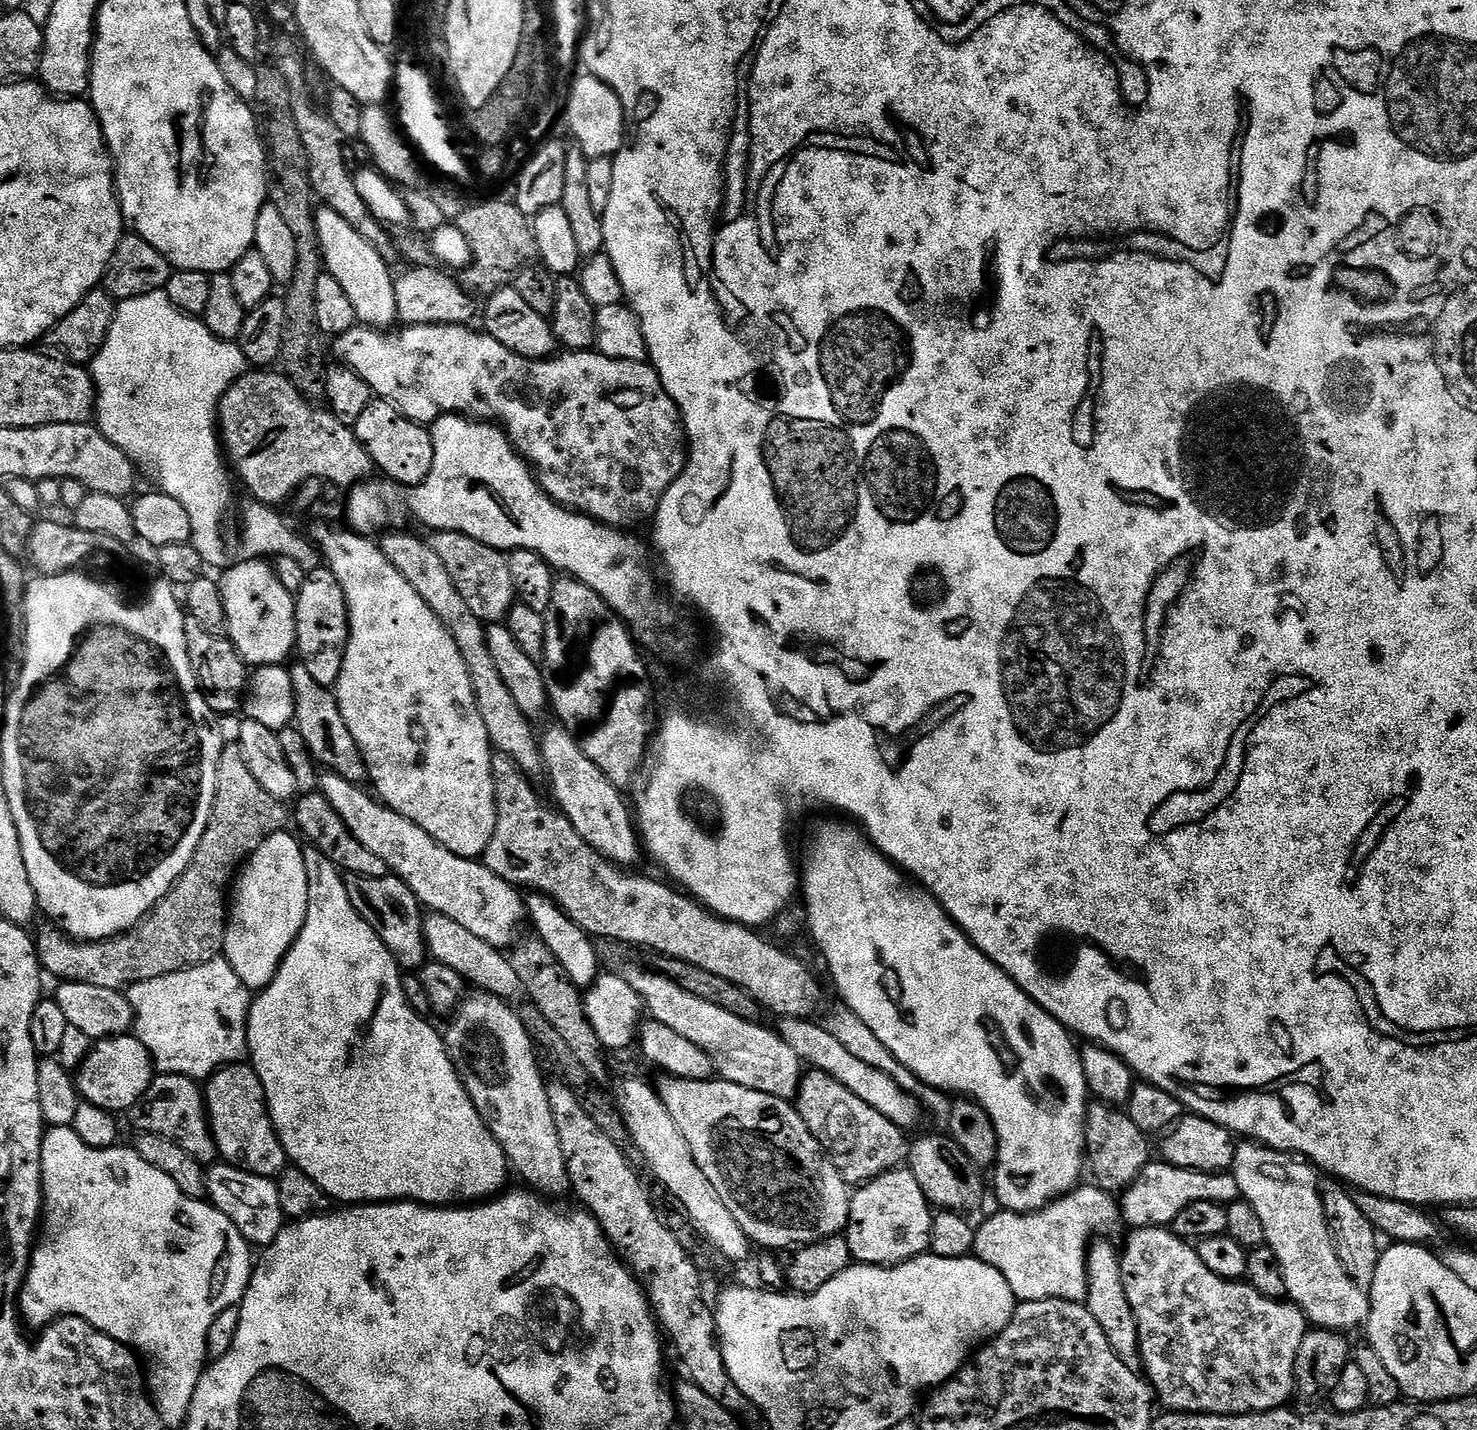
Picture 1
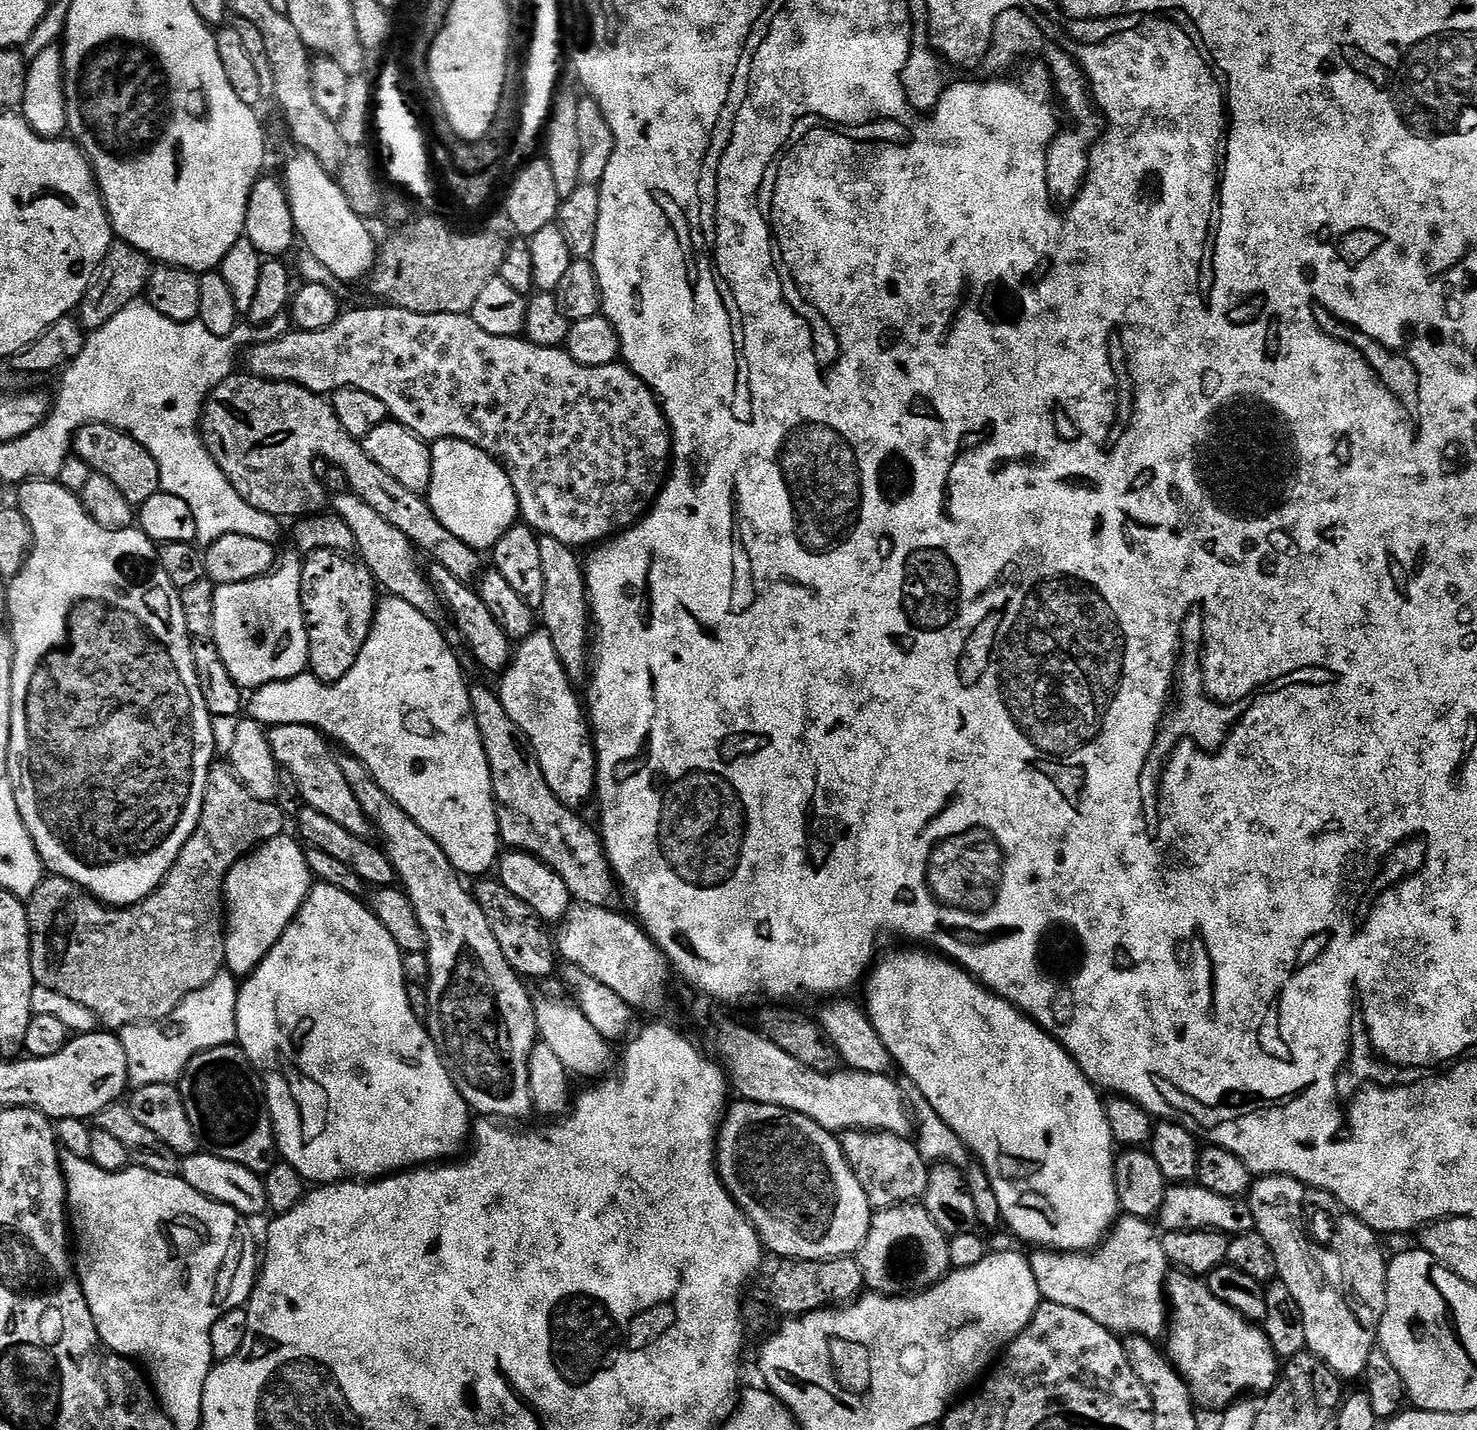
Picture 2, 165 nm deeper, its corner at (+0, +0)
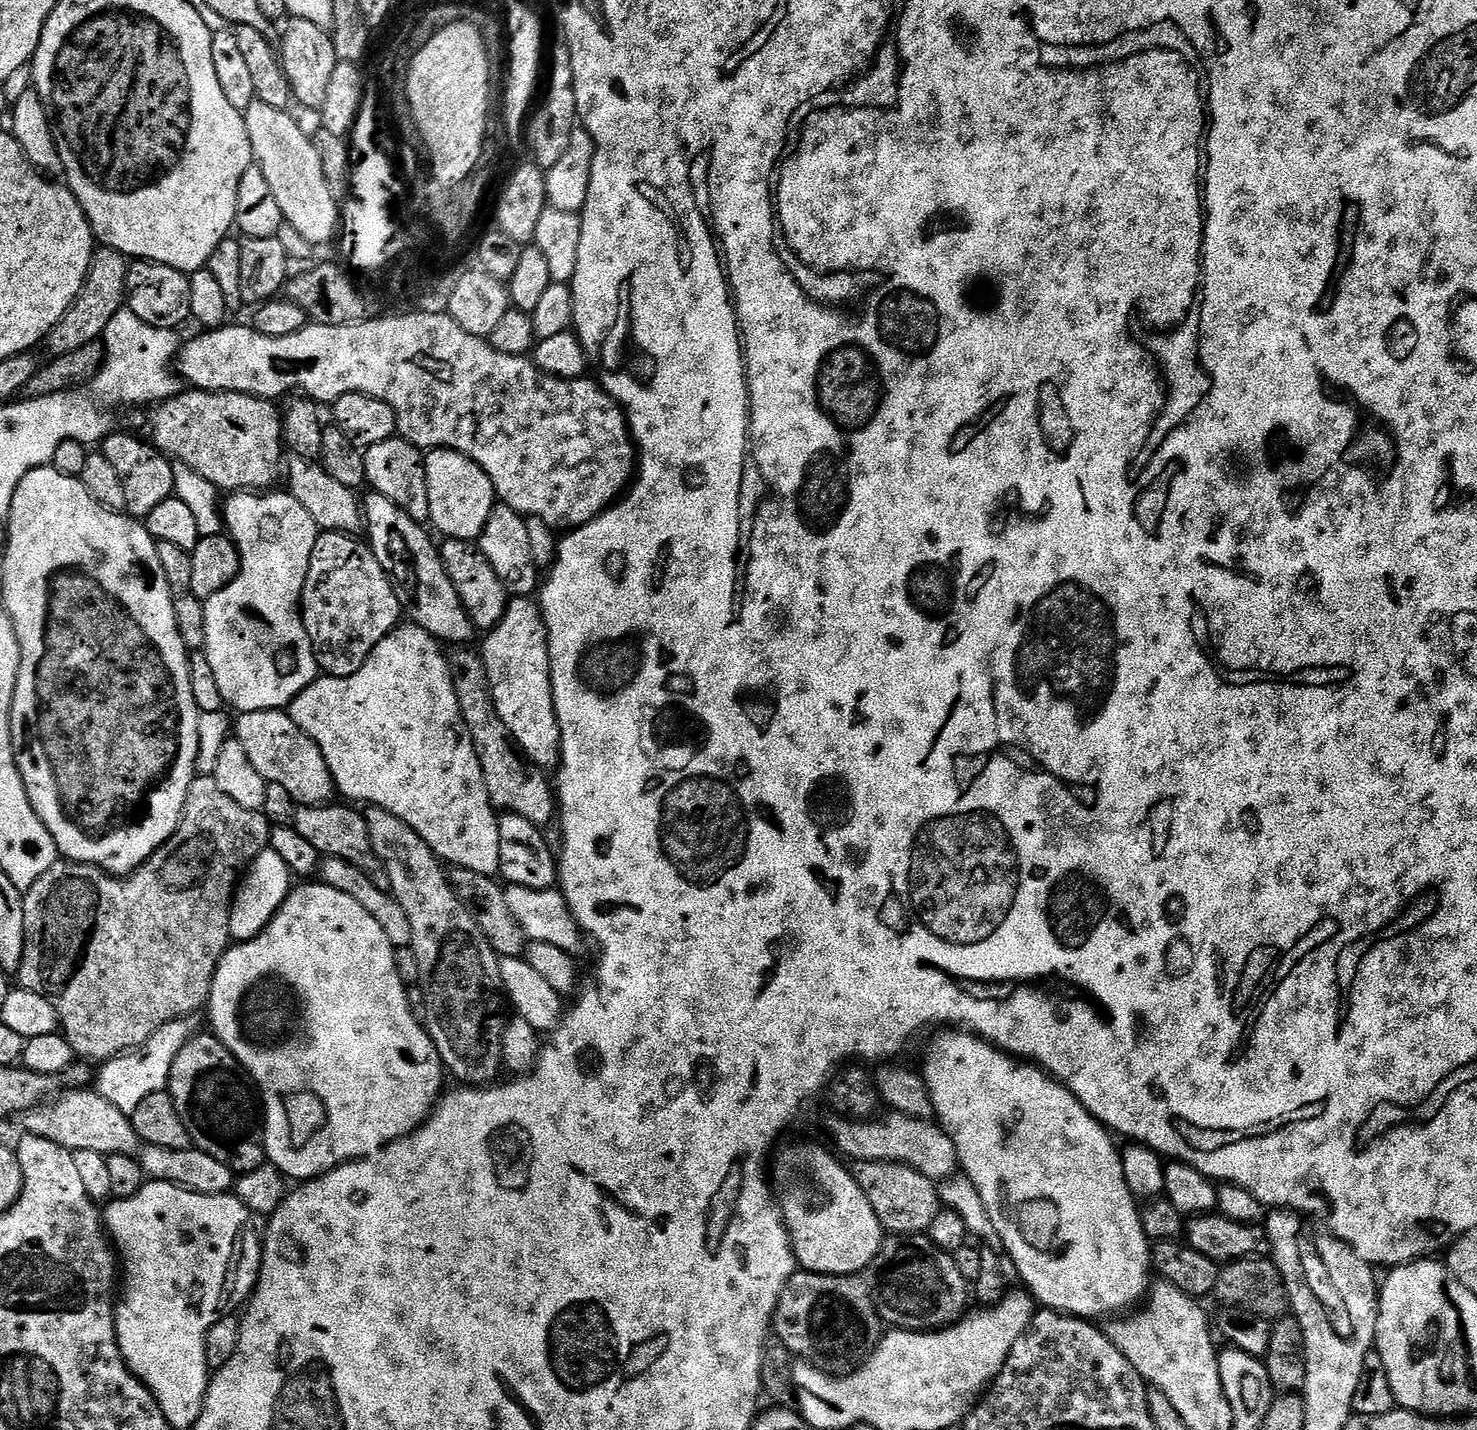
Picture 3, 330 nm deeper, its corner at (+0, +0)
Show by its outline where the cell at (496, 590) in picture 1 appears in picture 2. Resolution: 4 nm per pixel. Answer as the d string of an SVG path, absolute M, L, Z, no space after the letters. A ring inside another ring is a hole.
M233 374L227 376L218 387L214 388L204 404L204 415L202 417L202 435L204 445L208 452L218 462L218 466L226 474L226 478L238 490L238 494L254 510L265 512L277 518L285 518L304 500L304 492L312 492L318 488L317 480L311 473L312 463L317 457L328 460L331 467L337 468L345 475L349 489L366 506L371 506L377 514L382 514L390 526L402 530L408 541L421 553L429 557L429 561L446 566L454 578L465 582L472 582L481 575L480 568L481 553L470 547L462 538L454 538L442 522L434 514L434 510L428 505L427 499L419 492L406 490L402 482L390 478L370 454L366 454L363 443L357 437L346 434L342 430L342 422L338 422L338 416L334 414L331 403L321 393L311 392L302 386L292 384L289 380L263 380L261 376L251 374Z

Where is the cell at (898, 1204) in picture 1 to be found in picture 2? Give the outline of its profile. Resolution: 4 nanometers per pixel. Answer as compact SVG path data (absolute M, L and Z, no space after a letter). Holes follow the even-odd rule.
M923 1203L879 1209L872 1217L866 1242L858 1253L867 1291L882 1296L906 1296L933 1288L952 1268L949 1239L938 1230Z

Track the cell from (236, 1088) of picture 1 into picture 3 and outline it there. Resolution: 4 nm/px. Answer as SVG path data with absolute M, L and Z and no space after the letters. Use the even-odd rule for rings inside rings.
M215 1034L200 1035L193 1035L178 1050L178 1058L170 1066L166 1090L174 1098L174 1106L178 1106L178 1114L182 1114L195 1147L210 1154L210 1158L218 1158L233 1174L258 1170L266 1163L266 1157L257 1093L232 1051Z

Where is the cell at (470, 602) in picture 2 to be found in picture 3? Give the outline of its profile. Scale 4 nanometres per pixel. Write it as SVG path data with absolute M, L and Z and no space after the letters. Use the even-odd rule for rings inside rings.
M374 491L367 495L362 500L364 528L368 532L366 543L378 558L382 570L386 570L407 619L409 616L415 627L429 632L437 642L456 644L452 646L471 645L468 643L474 635L472 619L458 598L458 590L454 590L454 582L450 582L446 574L437 541L432 541L420 529L423 527L412 520L406 510L394 506L390 498Z

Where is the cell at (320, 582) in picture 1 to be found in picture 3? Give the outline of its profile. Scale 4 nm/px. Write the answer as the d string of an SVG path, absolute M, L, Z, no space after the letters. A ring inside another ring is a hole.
M321 532L320 537L314 542L314 554L310 554L310 570L306 574L306 586L302 590L302 598L300 599L300 615L304 617L306 634L312 643L319 671L330 676L349 676L354 674L366 662L366 658L370 658L374 646L378 646L378 642L382 642L382 638L389 636L402 620L402 609L398 602L398 594L394 590L386 570L382 570L378 558L373 554L367 543L363 539L356 539L360 538L346 532Z

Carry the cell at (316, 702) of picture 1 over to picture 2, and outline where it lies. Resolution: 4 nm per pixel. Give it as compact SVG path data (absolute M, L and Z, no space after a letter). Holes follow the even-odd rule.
M344 754L339 757L340 769L342 774L346 774L346 782L350 782L350 790L354 790L354 798L358 800L358 806L362 808L362 814L366 814L369 825L380 835L379 843L382 850L388 855L388 860L392 864L392 869L396 872L396 880L403 892L408 895L408 901L414 906L414 914L422 926L424 935L424 947L428 958L428 1008L432 1013L426 1016L426 1027L432 1041L436 1044L436 1049L440 1052L444 1063L448 1065L448 1073L452 1076L452 1081L456 1089L462 1094L462 1098L468 1103L469 1109L473 1113L479 1114L484 1118L495 1118L500 1122L524 1122L528 1115L533 1115L532 1099L530 1098L530 1074L528 1073L528 1063L530 1062L530 1050L538 1042L538 1033L536 1031L536 1010L533 997L528 997L528 988L525 981L512 969L510 962L502 954L502 946L498 938L494 938L494 930L490 930L490 922L486 922L486 914L482 914L482 906L478 906L475 895L471 891L464 889L465 881L461 873L457 872L455 866L446 858L439 844L434 843L427 834L425 834L405 812L378 786L378 782L370 774L368 767L356 756Z

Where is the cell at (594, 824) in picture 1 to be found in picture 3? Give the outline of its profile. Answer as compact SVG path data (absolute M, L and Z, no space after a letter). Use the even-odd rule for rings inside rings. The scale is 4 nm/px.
M527 596L509 599L502 622L483 639L482 659L498 718L506 722L506 730L533 764L555 769L560 763L560 727L554 710L548 631L539 603Z

